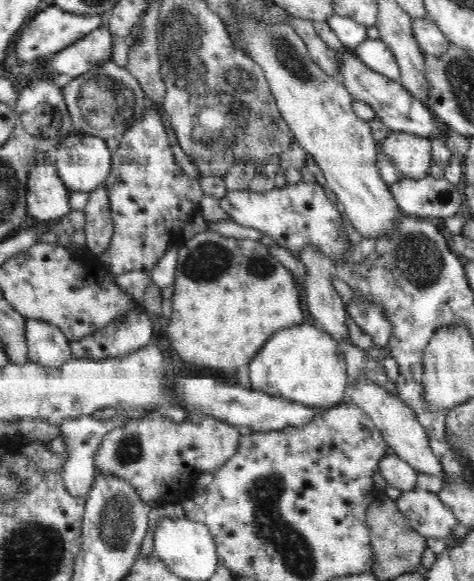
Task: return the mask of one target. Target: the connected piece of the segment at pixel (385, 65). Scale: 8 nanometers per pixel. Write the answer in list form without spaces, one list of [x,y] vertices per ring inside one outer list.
[[[367,39],[356,48],[356,55],[367,68],[400,82],[400,66],[391,49],[380,39]]]

